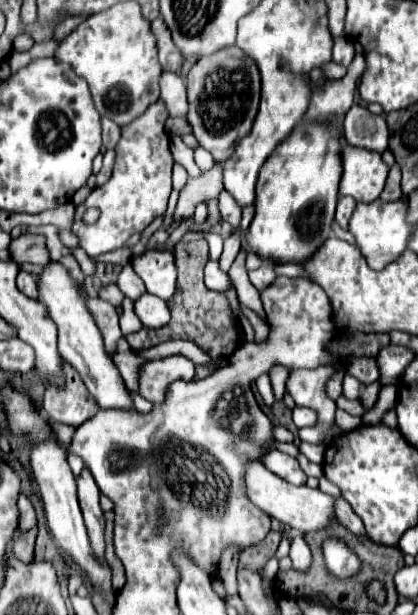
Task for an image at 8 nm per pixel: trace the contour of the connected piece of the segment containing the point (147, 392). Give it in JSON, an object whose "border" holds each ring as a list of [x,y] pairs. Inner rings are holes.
{"border":[[[181,354],[153,360],[149,362],[149,366],[141,368],[141,380],[139,380],[141,396],[157,406],[161,404],[161,400],[165,400],[171,382],[175,380],[189,382],[193,378],[195,378],[195,364]]]}

